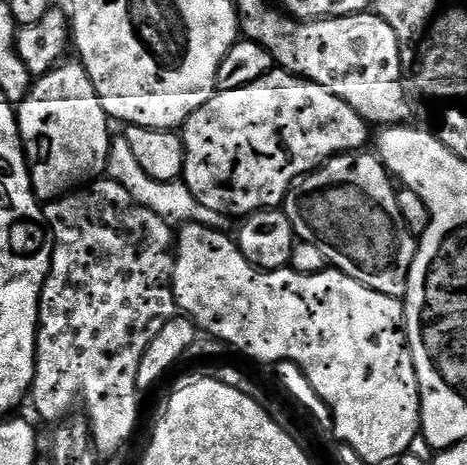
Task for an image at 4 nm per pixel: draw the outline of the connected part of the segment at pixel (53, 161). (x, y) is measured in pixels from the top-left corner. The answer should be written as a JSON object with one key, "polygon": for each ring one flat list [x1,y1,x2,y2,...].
{"polygon":[[78,61,68,62,61,62,59,65,53,67,52,70,47,71,45,75,39,76,32,86,29,87,27,97,19,103,18,110,16,111,16,120,20,126,20,141,24,145,24,158,28,160,28,171,32,175,32,191,35,193,37,199,41,201,58,199,62,195,83,188,85,185,101,178,110,167,113,136,111,134,108,135,108,126,110,126,108,115,102,109,102,101,98,101,98,93,94,89,94,85,90,81,90,77,86,73,84,66]]}

